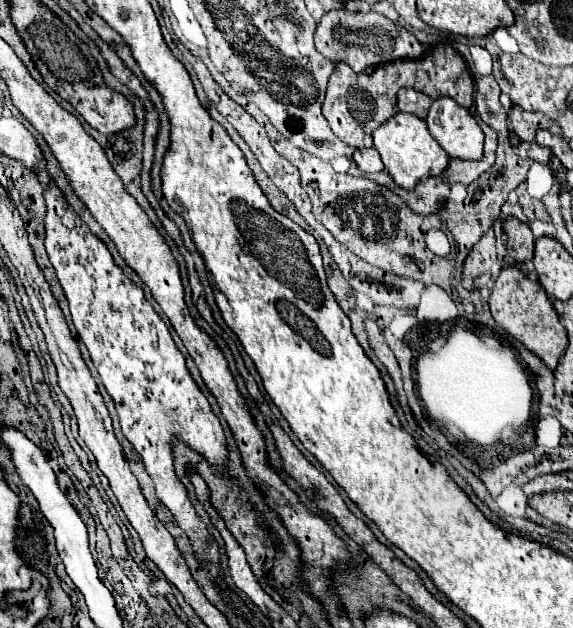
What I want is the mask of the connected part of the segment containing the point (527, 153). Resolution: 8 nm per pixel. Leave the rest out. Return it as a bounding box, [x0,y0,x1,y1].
[518,141,550,163]

